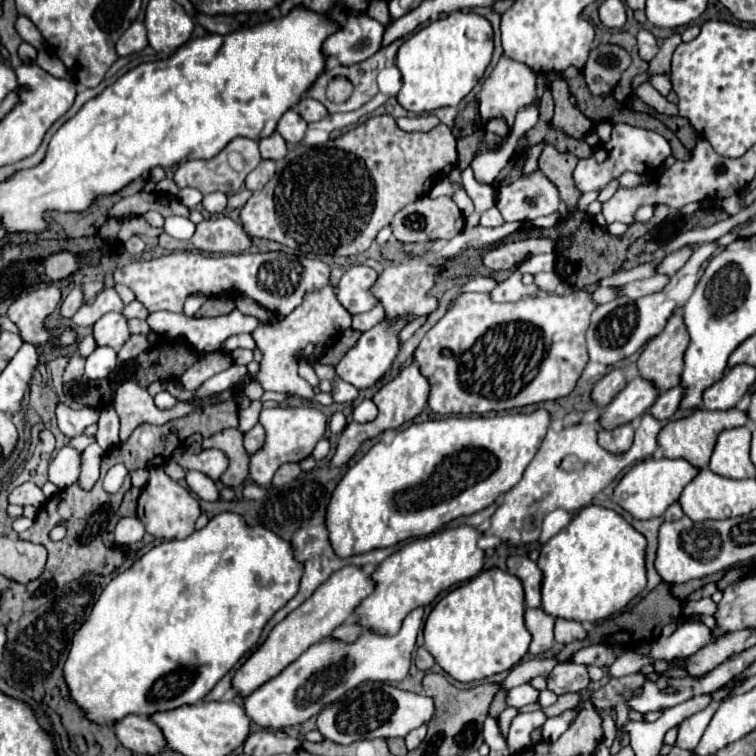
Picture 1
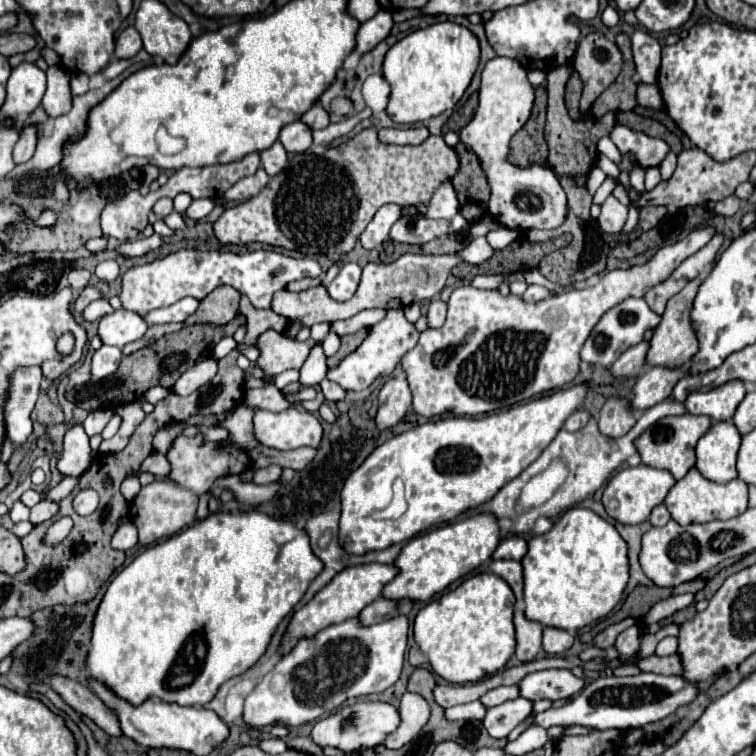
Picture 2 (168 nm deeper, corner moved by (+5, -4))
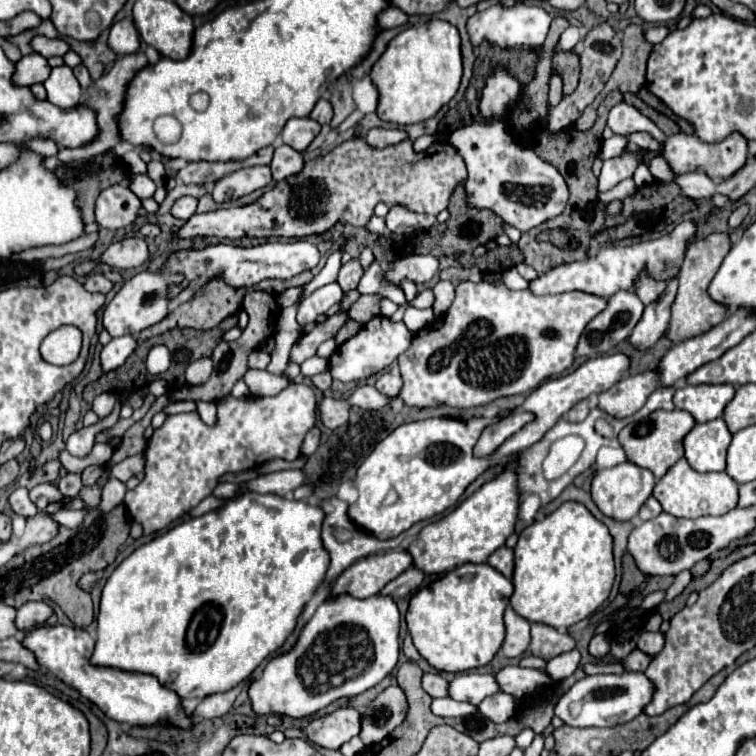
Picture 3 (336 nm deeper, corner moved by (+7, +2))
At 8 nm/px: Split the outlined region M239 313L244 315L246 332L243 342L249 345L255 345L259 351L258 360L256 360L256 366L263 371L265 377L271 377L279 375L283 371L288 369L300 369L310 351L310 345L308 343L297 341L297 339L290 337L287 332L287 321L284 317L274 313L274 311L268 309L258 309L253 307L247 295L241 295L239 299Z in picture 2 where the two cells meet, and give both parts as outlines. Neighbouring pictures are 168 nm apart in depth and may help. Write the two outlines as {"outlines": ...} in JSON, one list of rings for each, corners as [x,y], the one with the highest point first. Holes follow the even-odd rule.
{"outlines":[[[[241,295],[239,299],[239,313],[245,317],[246,332],[243,342],[248,346],[255,345],[259,335],[267,329],[287,330],[287,321],[284,320],[284,317],[270,309],[253,307],[247,295]]],[[[267,329],[259,335],[255,346],[259,351],[256,366],[271,379],[288,369],[299,370],[311,349],[308,343],[290,337],[287,330],[276,329]]]]}

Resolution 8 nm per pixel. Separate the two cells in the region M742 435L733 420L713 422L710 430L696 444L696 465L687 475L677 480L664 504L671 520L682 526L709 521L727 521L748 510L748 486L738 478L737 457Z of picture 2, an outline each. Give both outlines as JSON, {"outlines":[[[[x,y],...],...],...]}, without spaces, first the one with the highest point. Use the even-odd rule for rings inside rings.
{"outlines":[[[[733,420],[713,422],[696,444],[696,465],[703,477],[715,483],[738,478],[737,457],[742,435]]],[[[693,468],[688,471],[686,476],[677,480],[664,499],[664,504],[670,512],[671,520],[682,526],[693,523],[704,524],[714,520],[727,521],[742,515],[749,509],[748,486],[739,478],[733,479],[730,483],[715,483],[703,477],[698,469]]]]}

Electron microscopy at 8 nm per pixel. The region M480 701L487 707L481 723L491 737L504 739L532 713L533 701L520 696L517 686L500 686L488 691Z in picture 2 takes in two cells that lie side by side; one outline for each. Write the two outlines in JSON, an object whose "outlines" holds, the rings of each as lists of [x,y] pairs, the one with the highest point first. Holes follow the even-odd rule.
{"outlines":[[[[500,686],[492,689],[492,691],[488,691],[481,697],[480,701],[484,703],[485,707],[492,708],[519,697],[521,696],[517,686]]],[[[521,696],[497,707],[487,708],[481,723],[491,737],[504,739],[515,727],[530,717],[533,705],[533,701]]]]}

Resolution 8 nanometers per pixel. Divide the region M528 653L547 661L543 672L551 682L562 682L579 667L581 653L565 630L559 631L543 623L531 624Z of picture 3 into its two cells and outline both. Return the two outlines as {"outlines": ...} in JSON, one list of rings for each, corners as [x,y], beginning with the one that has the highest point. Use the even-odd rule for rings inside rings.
{"outlines":[[[[543,623],[531,624],[528,653],[550,661],[557,655],[575,649],[575,641],[565,630],[559,631]]],[[[572,649],[562,653],[547,661],[546,668],[543,672],[550,677],[551,682],[562,682],[564,679],[571,677],[579,667],[581,653],[578,649]]]]}

